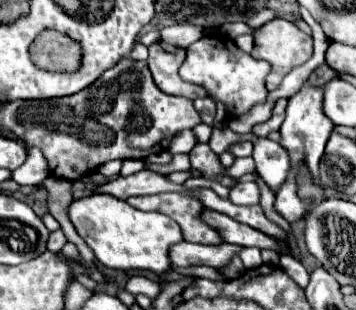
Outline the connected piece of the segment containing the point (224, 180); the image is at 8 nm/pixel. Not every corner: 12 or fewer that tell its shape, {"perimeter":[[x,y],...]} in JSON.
{"perimeter":[[198,143],[190,151],[190,165],[226,187],[236,181],[224,177],[218,155]]}

